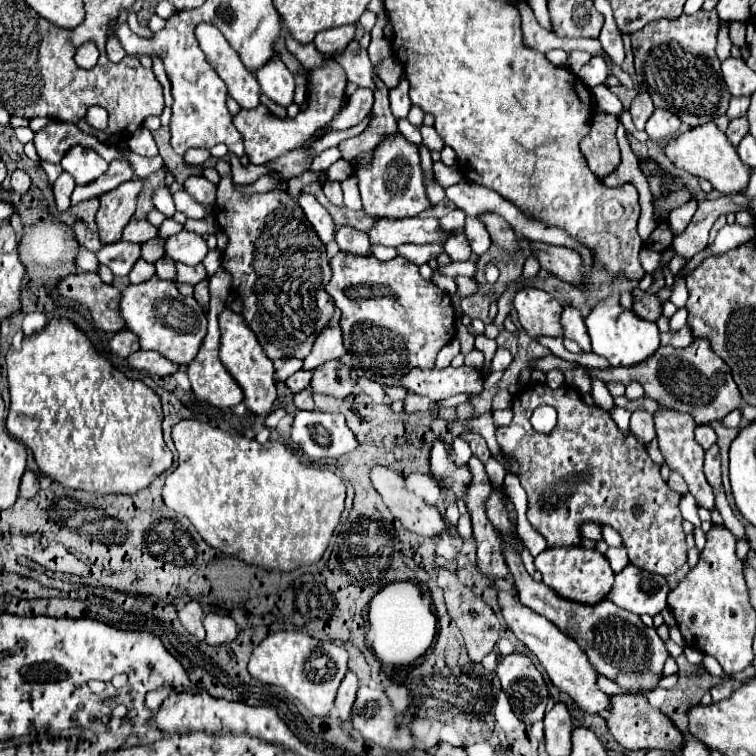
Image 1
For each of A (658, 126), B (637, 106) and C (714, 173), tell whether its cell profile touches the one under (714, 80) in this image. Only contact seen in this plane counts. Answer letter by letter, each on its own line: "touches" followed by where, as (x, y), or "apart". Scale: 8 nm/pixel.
A: touches (670, 111)
B: touches (649, 96)
C: touches (702, 124)

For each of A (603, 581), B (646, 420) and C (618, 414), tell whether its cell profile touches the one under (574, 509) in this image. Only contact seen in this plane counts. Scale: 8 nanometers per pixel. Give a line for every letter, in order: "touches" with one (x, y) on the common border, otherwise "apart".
A: touches (563, 547)
B: touches (637, 440)
C: touches (617, 425)

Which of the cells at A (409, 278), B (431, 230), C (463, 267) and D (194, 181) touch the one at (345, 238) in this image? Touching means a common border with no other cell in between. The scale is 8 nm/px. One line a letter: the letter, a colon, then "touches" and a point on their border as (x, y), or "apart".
A: touches (355, 253)
B: touches (368, 239)
C: apart
D: apart

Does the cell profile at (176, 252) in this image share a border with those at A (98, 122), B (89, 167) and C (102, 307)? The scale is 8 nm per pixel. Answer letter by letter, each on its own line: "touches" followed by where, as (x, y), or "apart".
A: apart
B: apart
C: apart

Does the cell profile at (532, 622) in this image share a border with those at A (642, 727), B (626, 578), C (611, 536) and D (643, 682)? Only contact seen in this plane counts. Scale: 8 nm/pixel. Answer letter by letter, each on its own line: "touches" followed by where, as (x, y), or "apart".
A: touches (609, 706)
B: apart
C: apart
D: touches (563, 634)

